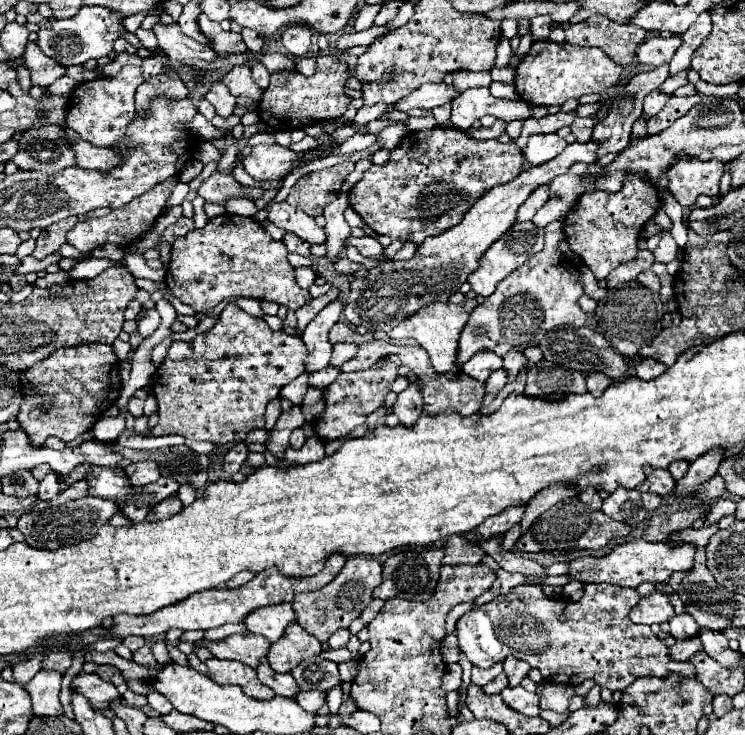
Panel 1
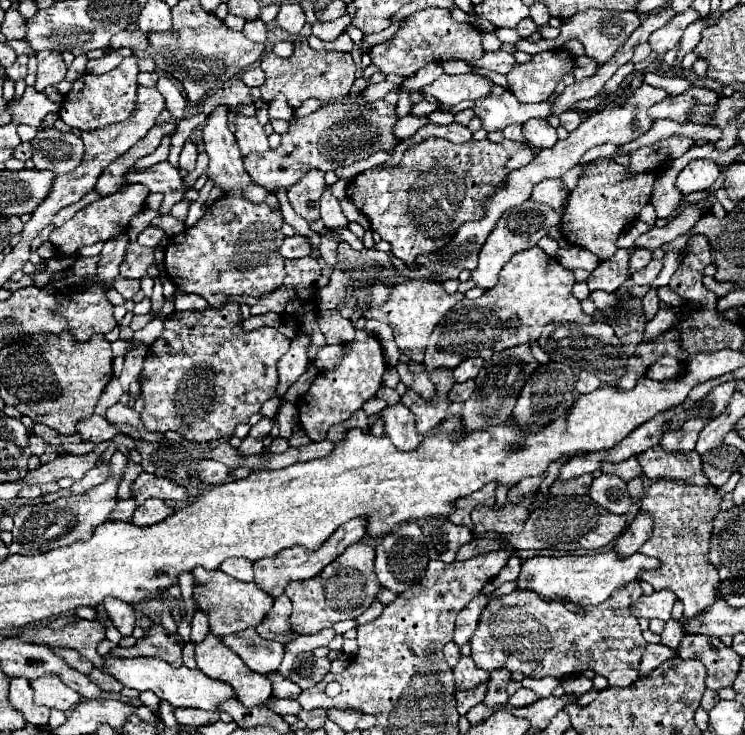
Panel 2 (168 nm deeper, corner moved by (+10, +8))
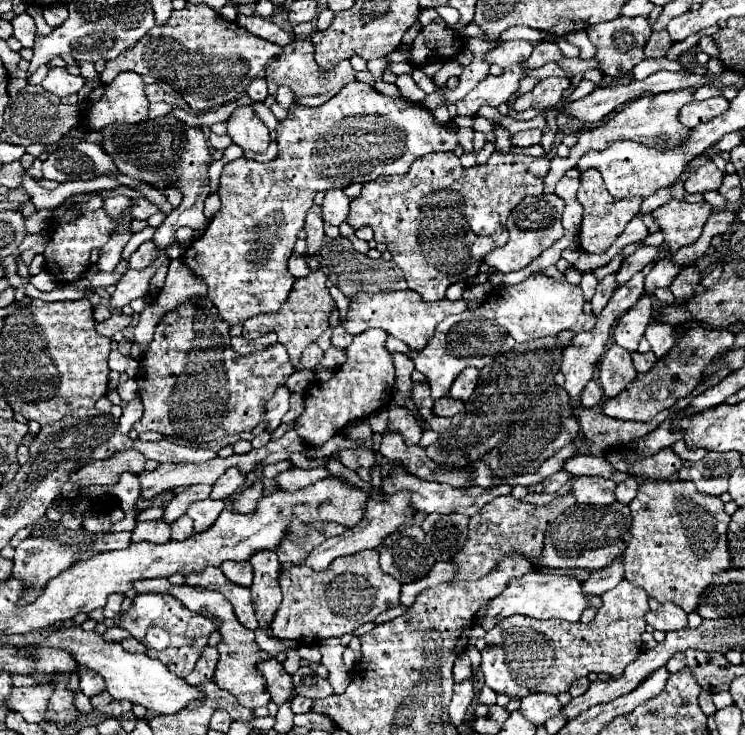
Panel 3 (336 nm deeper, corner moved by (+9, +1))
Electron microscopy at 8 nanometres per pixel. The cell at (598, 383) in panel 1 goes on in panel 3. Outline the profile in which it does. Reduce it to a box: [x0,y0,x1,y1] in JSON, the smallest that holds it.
[579,379,603,409]

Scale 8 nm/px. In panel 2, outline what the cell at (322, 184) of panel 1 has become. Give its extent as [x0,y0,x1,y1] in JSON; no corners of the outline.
[286,170,326,222]

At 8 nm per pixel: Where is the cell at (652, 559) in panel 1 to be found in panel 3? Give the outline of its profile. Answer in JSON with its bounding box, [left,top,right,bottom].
[479,571,601,629]

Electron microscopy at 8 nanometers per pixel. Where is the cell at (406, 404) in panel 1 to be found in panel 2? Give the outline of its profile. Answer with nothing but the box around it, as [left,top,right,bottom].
[380,404,422,452]

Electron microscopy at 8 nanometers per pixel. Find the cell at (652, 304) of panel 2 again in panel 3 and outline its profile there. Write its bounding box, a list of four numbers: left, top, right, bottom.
[645,317,675,357]

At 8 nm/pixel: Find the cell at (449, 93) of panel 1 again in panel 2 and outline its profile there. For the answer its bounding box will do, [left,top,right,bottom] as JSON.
[422,74,494,106]

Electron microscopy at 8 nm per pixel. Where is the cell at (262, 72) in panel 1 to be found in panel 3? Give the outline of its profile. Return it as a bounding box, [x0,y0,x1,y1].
[247,77,267,101]

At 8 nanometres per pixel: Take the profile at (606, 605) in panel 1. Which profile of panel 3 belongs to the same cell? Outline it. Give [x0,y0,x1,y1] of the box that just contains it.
[481,581,649,699]

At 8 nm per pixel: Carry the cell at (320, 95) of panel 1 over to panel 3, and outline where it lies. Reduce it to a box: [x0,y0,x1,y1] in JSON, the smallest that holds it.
[265,39,355,107]

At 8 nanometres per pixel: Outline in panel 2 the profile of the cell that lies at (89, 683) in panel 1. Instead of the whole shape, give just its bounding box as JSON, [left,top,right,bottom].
[30,674,80,712]

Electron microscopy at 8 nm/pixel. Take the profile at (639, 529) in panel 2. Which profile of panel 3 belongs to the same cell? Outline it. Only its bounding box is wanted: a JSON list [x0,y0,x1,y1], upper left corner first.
[583,555,625,595]

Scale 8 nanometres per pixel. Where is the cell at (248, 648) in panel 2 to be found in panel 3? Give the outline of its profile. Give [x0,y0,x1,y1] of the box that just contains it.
[257,657,293,705]

